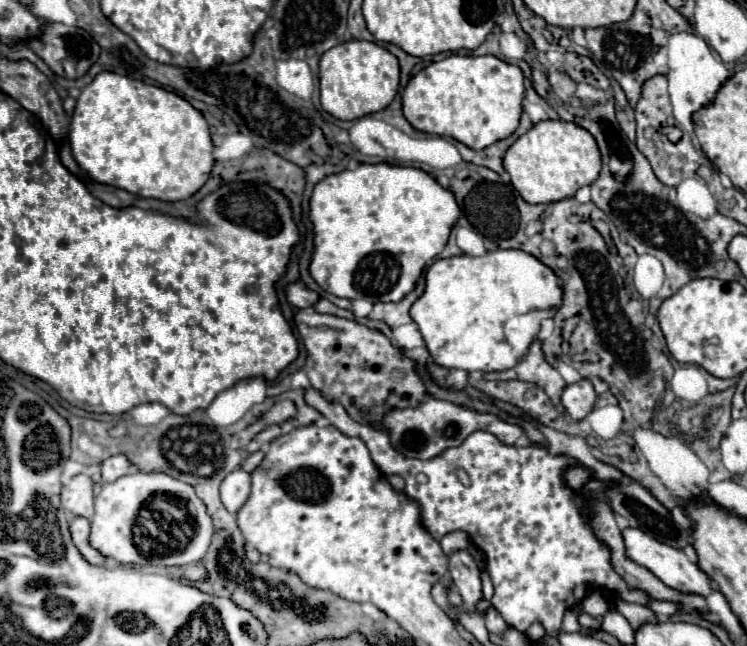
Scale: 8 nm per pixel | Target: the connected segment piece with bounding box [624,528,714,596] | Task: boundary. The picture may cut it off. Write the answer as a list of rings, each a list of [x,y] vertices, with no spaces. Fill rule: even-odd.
[[[626,528],[624,530],[624,542],[626,542],[626,552],[628,558],[634,560],[636,564],[648,568],[656,578],[660,578],[664,584],[670,588],[678,590],[680,594],[698,594],[698,596],[708,596],[714,588],[710,586],[710,578],[706,572],[698,568],[698,564],[690,562],[682,550],[676,550],[668,544],[660,544],[656,538],[648,536],[646,532],[640,532],[638,528]]]

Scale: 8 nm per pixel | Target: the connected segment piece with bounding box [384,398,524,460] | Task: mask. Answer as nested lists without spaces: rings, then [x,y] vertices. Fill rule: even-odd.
[[[428,398],[424,404],[416,408],[404,408],[404,410],[390,410],[386,412],[384,418],[386,430],[390,434],[392,446],[402,452],[408,458],[420,458],[420,460],[430,460],[442,454],[450,446],[460,446],[472,432],[476,430],[486,430],[496,434],[504,444],[516,444],[516,440],[524,434],[518,424],[510,424],[496,414],[488,412],[476,412],[464,406],[458,406],[448,400],[436,400]]]

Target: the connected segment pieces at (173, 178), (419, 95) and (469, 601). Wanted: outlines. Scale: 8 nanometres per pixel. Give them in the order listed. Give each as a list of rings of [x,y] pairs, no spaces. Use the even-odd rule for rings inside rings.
[[[100,72],[88,86],[82,88],[68,128],[68,142],[78,166],[86,170],[92,180],[164,202],[190,198],[206,184],[214,166],[214,146],[202,112],[174,92],[160,86],[146,86],[140,80],[132,80],[116,72]]]
[[[452,54],[420,70],[402,94],[406,120],[420,132],[452,136],[472,150],[482,150],[512,136],[518,128],[524,100],[524,74],[496,56]]]
[[[466,550],[454,552],[448,556],[448,570],[462,596],[462,610],[476,612],[476,604],[482,600],[482,580],[474,558]]]

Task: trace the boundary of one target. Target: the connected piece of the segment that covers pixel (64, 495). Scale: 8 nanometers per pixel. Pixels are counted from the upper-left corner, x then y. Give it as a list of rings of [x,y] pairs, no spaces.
[[[78,474],[74,476],[68,484],[62,486],[60,492],[60,502],[62,508],[68,510],[72,516],[82,516],[82,518],[92,518],[94,514],[94,506],[92,506],[92,480],[86,474]]]

